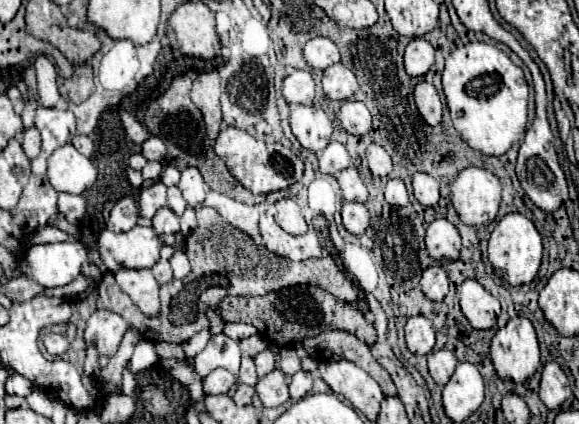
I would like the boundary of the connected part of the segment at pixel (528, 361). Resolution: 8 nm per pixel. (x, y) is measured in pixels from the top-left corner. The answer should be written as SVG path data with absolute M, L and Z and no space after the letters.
M512 318L490 342L490 360L498 378L514 384L526 382L540 366L540 348L528 318Z

